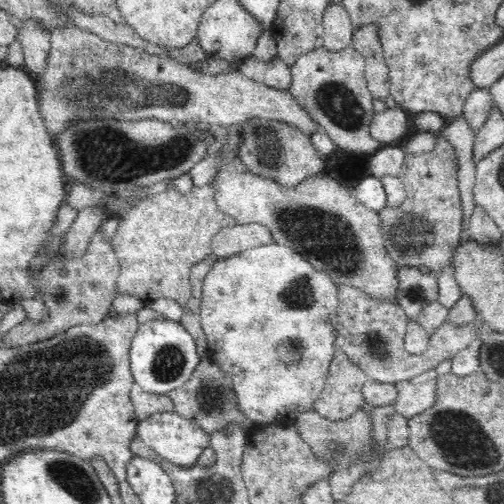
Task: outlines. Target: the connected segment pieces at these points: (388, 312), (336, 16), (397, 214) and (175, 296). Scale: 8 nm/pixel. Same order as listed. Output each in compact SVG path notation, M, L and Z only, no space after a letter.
M340 285L337 287L337 293L339 322L335 346L342 349L354 364L358 364L369 380L379 383L407 381L425 370L435 369L440 362L451 359L458 351L465 349L476 337L486 331L478 318L466 326L444 322L431 335L427 350L419 355L413 355L405 349L404 340L408 318L397 302L372 298L362 289L352 286Z
M343 3L328 5L323 16L323 46L338 52L351 45L355 28Z
M442 137L436 140L432 152L418 155L406 152L404 166L399 176L407 193L406 201L396 208L386 207L379 210L384 247L399 268L425 266L431 272L438 274L452 264L452 257L463 230L462 196L458 186L458 173L459 163L455 149Z
M208 183L206 186L193 186L191 192L186 195L181 194L170 185L164 192L145 197L136 207L121 214L120 226L116 228L116 236L112 238L111 242L116 259L120 263L120 275L116 279L113 296L131 294L144 301L170 298L184 308L191 297L190 268L204 260L208 254L212 254L210 242L218 230L237 224L236 219L220 211L215 199L216 190L212 183Z

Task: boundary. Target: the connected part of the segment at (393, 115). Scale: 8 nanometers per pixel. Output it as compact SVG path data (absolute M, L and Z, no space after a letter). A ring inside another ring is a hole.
M400 106L387 108L381 113L373 116L370 132L372 137L384 146L386 144L400 140L408 130L408 114Z

